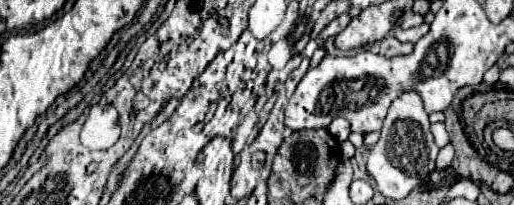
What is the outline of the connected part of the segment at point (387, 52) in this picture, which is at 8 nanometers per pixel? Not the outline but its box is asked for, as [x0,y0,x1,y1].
[379,35,413,57]

